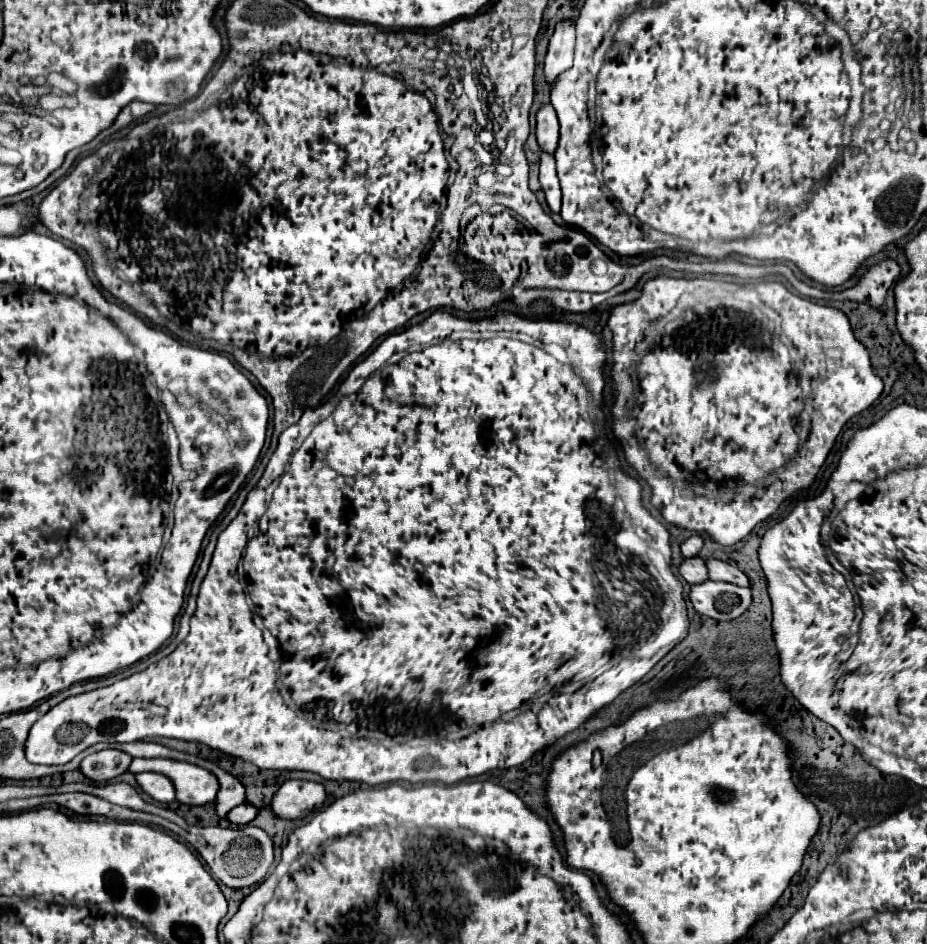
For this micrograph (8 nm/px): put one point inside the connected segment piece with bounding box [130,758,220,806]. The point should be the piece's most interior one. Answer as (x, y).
(194, 785)

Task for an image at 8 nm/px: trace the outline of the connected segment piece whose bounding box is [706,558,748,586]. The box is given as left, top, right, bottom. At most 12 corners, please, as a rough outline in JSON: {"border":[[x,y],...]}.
{"border":[[710,558],[710,580],[748,586],[748,578],[736,566]]}

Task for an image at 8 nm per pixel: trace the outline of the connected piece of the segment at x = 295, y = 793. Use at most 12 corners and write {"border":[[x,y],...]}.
{"border":[[288,780],[270,806],[278,818],[306,818],[326,800],[320,782]]}

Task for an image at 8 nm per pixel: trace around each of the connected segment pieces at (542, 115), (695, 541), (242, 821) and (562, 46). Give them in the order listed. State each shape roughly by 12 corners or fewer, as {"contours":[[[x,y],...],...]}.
{"contours":[[[546,104],[536,114],[536,138],[544,152],[558,146],[556,110]],[[698,534],[682,544],[686,558],[696,556],[702,548],[702,538]],[[244,802],[226,818],[234,826],[246,826],[256,818],[258,808]],[[574,22],[556,24],[544,64],[546,80],[572,66]]]}

